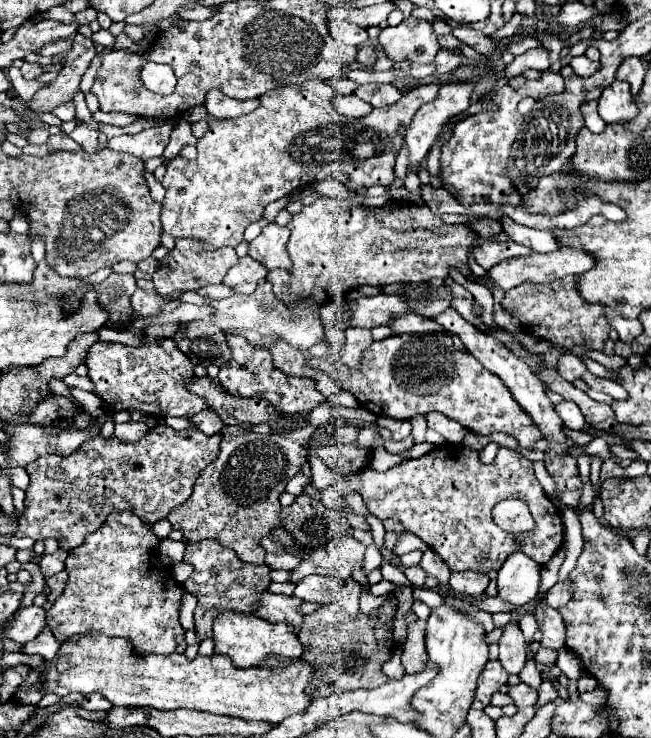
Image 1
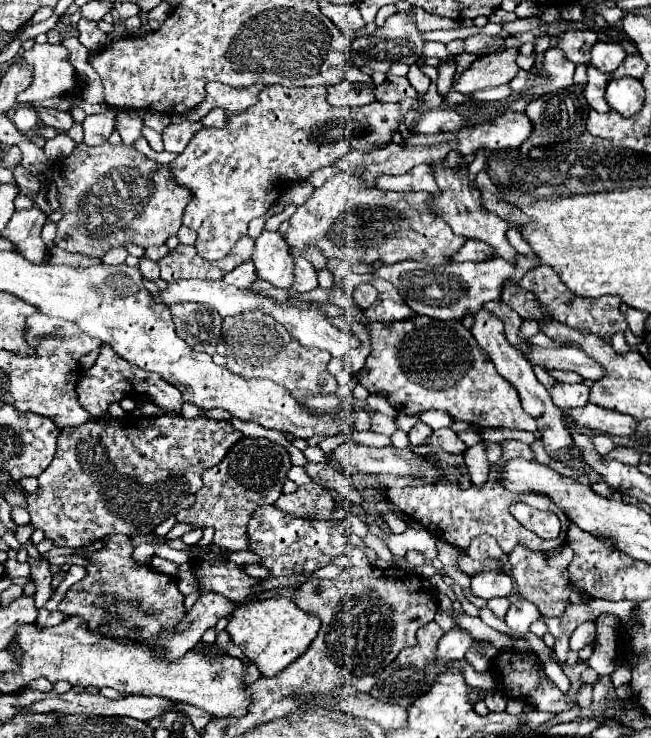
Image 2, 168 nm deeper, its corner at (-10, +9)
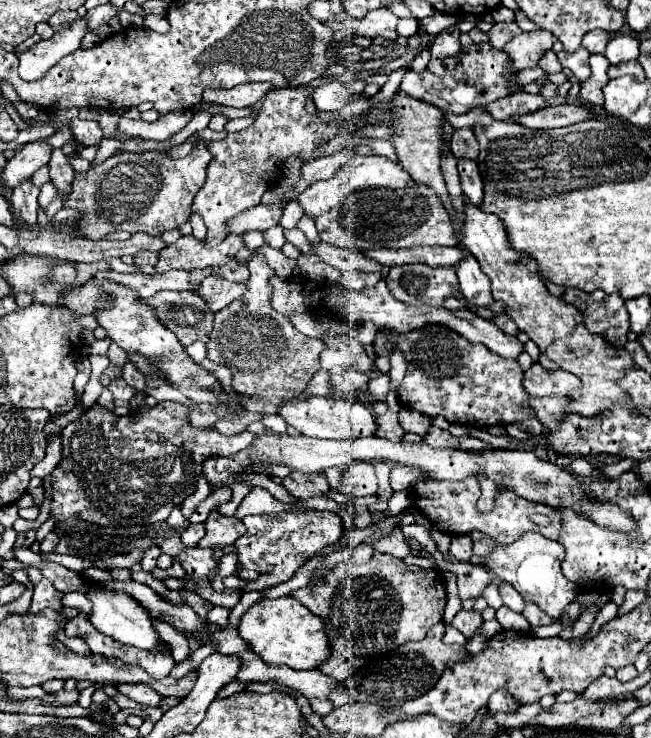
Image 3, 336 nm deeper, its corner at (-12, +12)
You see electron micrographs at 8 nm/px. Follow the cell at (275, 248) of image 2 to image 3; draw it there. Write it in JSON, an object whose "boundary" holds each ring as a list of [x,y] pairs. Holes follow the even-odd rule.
{"boundary":[[[254,252],[248,270],[248,292],[216,312],[212,340],[208,342],[208,358],[230,368],[234,378],[232,388],[242,394],[274,396],[278,400],[298,396],[320,370],[320,352],[324,350],[324,344],[298,332],[286,316],[272,308],[270,278],[276,274],[268,266],[264,254]]]}

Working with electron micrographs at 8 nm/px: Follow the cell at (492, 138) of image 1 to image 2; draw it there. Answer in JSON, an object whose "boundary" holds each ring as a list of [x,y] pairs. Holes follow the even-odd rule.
{"boundary":[[[548,49],[544,53],[543,69],[547,72],[547,76],[538,77],[530,89],[534,97],[540,97],[542,93],[560,91],[572,86],[572,77],[574,77],[576,65],[570,63],[562,55],[562,51]]]}

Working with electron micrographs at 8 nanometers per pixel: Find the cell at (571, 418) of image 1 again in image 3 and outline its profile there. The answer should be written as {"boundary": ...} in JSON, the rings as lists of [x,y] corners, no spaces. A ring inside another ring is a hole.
{"boundary":[[[534,364],[524,372],[524,388],[530,396],[572,396],[580,388],[580,378],[564,370],[546,370],[540,364]]]}

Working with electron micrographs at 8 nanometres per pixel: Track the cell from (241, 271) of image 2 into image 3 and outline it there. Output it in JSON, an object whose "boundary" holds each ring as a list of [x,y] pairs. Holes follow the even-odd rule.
{"boundary":[[[208,276],[208,278],[204,278],[204,282],[200,286],[200,296],[204,296],[208,300],[208,306],[212,308],[212,312],[222,310],[232,300],[240,298],[244,292],[246,292],[246,284],[232,282],[232,280],[220,278],[220,276]]]}

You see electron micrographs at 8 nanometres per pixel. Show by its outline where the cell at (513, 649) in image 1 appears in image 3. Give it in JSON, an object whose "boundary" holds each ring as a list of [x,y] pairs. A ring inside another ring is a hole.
{"boundary":[[[500,584],[500,596],[504,600],[504,606],[512,608],[514,612],[522,612],[524,610],[524,598],[510,586],[510,584]]]}

